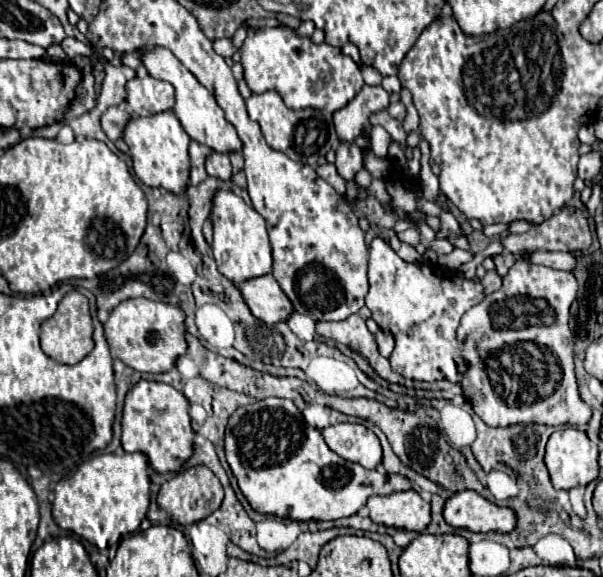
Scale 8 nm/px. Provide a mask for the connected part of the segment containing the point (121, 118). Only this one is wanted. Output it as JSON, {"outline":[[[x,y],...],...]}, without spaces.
{"outline":[[[117,106],[110,107],[102,116],[102,128],[110,140],[118,140],[128,120],[130,120],[128,112],[124,112]]]}

